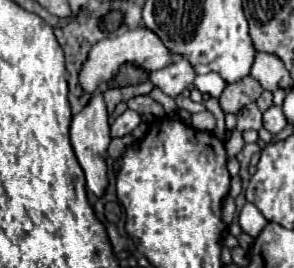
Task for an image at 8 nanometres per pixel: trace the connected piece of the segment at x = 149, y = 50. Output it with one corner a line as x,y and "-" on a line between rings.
133,29
133,31
121,31
117,35
109,35
101,41
97,41
89,55
87,55
87,61
83,63
81,71
79,71
79,85
85,93
95,93
97,91
97,85
109,81
123,63
135,63
139,67
143,67
145,71
155,71
155,69
163,69
163,65
169,65
171,63
171,53
167,53
167,47
159,41
159,37
155,37
155,33
151,33
149,29

